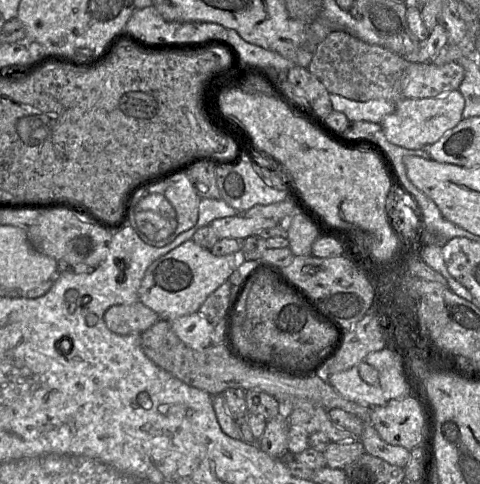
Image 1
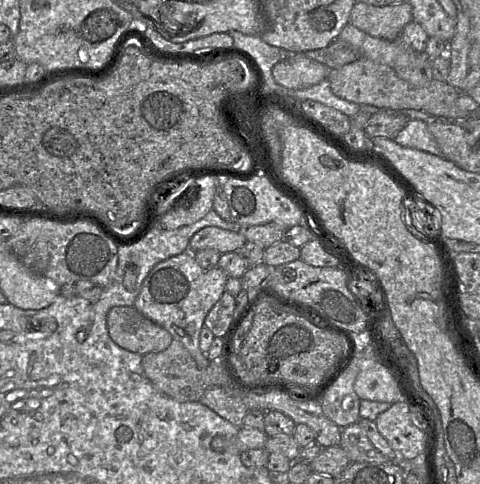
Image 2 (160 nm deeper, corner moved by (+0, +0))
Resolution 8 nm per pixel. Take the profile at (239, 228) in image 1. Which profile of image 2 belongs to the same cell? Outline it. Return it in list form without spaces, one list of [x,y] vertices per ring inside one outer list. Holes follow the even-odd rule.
[[[208,226],[193,235],[188,251],[194,253],[203,249],[214,249],[224,254],[237,251],[246,243],[247,239],[239,232]]]

